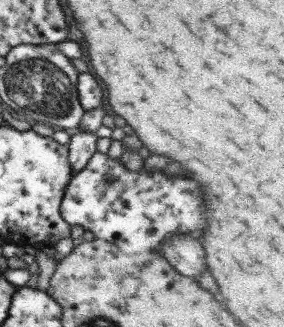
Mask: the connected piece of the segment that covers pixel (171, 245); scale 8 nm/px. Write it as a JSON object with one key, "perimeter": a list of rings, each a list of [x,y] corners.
{"perimeter":[[[174,235],[162,243],[161,250],[161,255],[164,255],[180,275],[192,279],[206,271],[206,253],[196,239],[190,235]]]}

